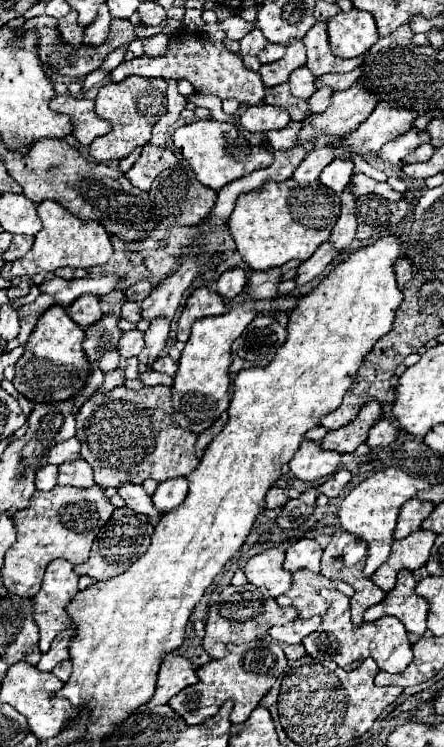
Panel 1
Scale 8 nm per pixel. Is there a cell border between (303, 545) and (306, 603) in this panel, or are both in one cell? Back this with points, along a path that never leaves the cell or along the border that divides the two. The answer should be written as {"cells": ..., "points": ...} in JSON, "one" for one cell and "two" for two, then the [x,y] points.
{"cells":"two","points":[[292,573],[302,569],[310,570],[314,573],[320,573]]}

